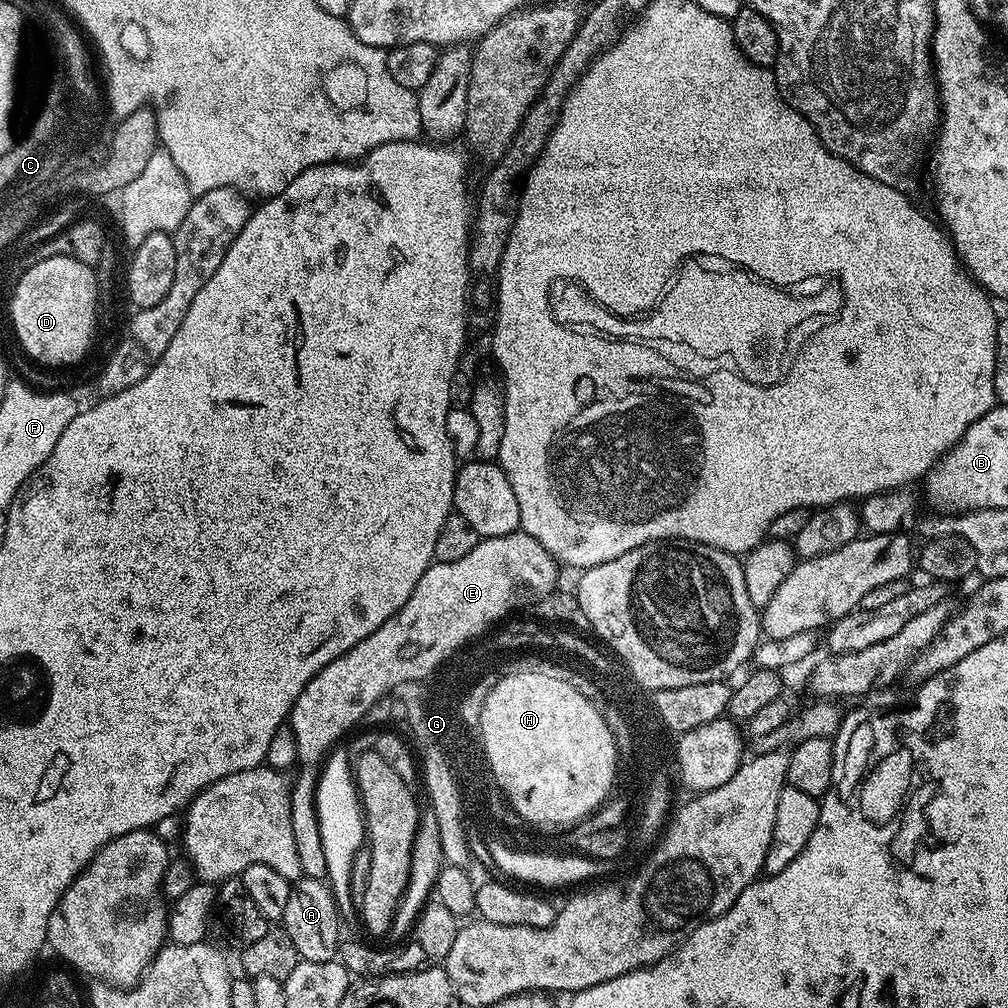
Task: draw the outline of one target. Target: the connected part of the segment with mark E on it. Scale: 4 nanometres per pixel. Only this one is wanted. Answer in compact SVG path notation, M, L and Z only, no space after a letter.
M517 530L506 534L505 536L485 536L477 539L474 550L470 550L470 554L458 558L458 562L434 562L422 574L422 578L418 578L418 586L414 586L414 594L410 594L410 598L406 598L406 602L395 614L386 622L382 622L382 626L378 626L378 630L374 630L374 634L370 634L366 638L362 638L362 642L358 642L358 646L354 646L350 650L346 650L346 654L342 654L338 658L334 658L334 662L330 662L320 671L317 676L310 678L310 682L302 690L302 694L298 694L298 698L292 707L290 717L290 731L294 736L294 742L298 746L298 764L300 773L297 774L295 783L292 784L292 805L290 806L290 822L294 830L294 850L298 852L298 862L302 862L302 873L309 880L324 880L327 874L326 857L322 854L322 839L319 834L318 814L316 813L316 782L321 772L322 757L337 743L335 741L339 736L344 736L352 727L359 725L363 716L370 710L373 701L379 701L382 694L380 692L389 692L395 689L396 684L407 680L408 674L418 674L419 671L425 671L426 666L439 661L440 656L445 655L449 650L455 647L460 640L468 640L468 636L472 636L472 632L480 632L480 628L484 628L484 624L488 624L488 620L496 620L496 616L508 612L508 608L524 604L524 600L529 600L531 604L538 600L548 597L557 591L556 586L556 568L558 569L558 561L553 558L550 553L544 549L542 542L538 542L534 538L530 538L530 534L526 534L523 530Z

